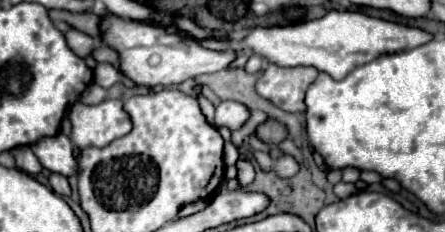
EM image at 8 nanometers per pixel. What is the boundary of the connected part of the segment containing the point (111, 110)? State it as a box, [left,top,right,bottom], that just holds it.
[69,99,131,147]

